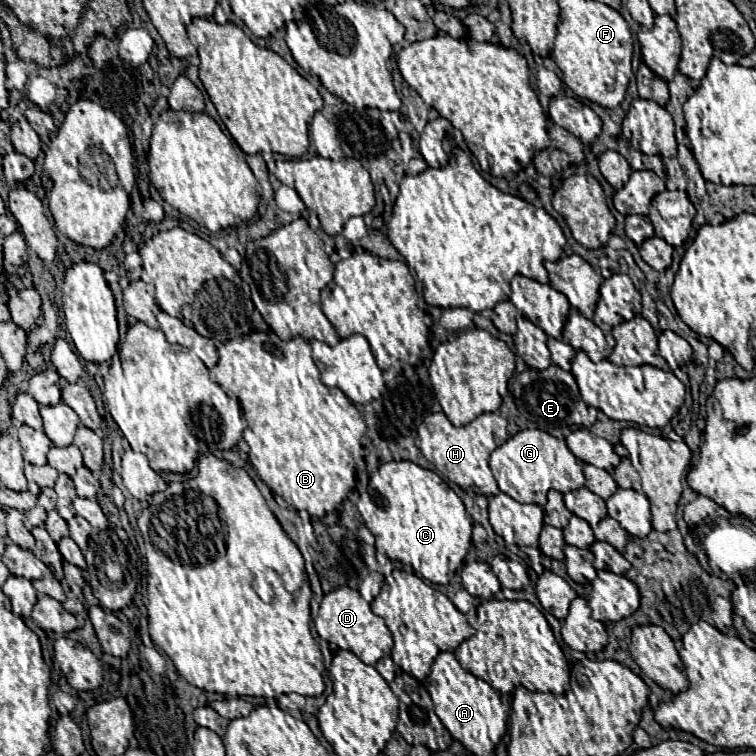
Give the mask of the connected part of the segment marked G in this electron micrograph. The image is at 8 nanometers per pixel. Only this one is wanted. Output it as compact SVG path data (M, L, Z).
M522 430L498 446L490 456L490 468L498 488L522 504L546 504L550 488L566 494L584 486L584 472L580 460L568 450L562 440L556 440L542 430Z

